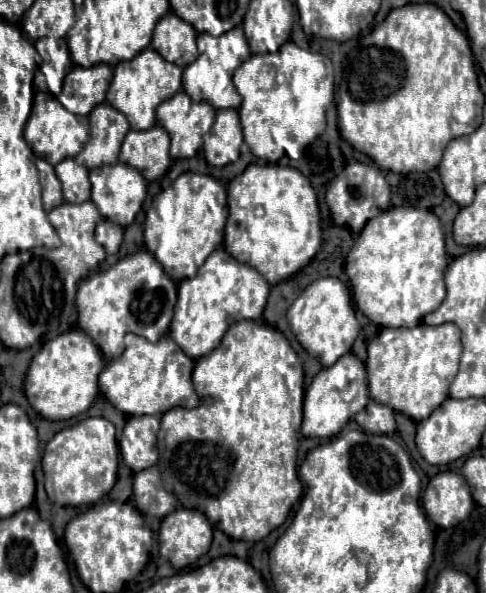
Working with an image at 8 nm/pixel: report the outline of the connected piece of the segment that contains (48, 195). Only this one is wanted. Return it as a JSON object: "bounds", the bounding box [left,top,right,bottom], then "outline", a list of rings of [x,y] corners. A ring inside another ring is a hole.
{"bounds":[35,159,63,211],"outline":[[[37,159],[35,165],[39,169],[39,179],[41,179],[41,189],[43,189],[43,207],[45,207],[45,211],[51,211],[63,203],[61,183],[59,183],[51,163],[47,163],[45,159]]]}

